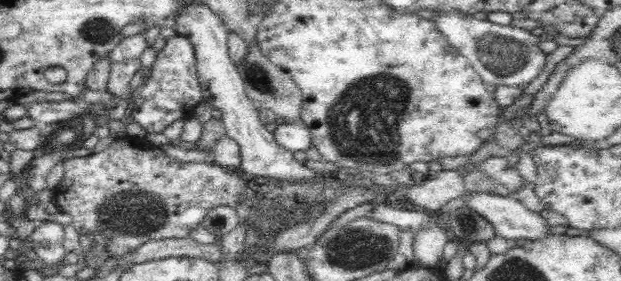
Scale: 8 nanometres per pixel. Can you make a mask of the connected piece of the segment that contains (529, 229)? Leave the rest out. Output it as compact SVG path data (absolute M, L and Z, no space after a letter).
M474 192L467 194L467 205L490 221L502 238L525 238L529 242L552 236L548 222L540 213L530 210L514 196L514 193L500 196Z

